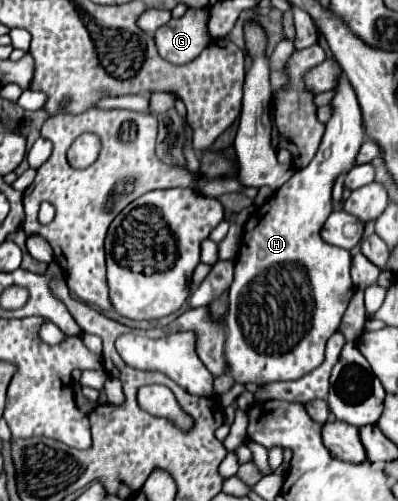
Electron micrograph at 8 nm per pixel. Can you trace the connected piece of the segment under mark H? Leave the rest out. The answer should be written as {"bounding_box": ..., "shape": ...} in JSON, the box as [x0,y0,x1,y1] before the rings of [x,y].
{"bounding_box":[225,76,365,384],"shape":[[[345,76],[339,78],[339,84],[337,84],[337,96],[333,98],[331,106],[335,108],[333,110],[333,116],[331,120],[327,122],[327,128],[325,128],[325,136],[321,140],[321,146],[319,146],[319,152],[315,154],[315,158],[311,160],[311,164],[303,170],[297,170],[263,206],[259,206],[251,216],[249,220],[245,222],[243,226],[243,238],[241,238],[241,248],[239,248],[239,254],[237,254],[237,262],[235,262],[235,280],[231,284],[231,290],[229,290],[229,310],[227,310],[227,342],[225,342],[225,356],[227,356],[227,364],[229,364],[229,372],[233,376],[235,382],[241,382],[241,384],[247,384],[247,382],[255,382],[255,384],[267,384],[267,382],[281,382],[281,380],[297,380],[305,374],[309,374],[311,370],[315,370],[317,366],[321,366],[323,362],[323,354],[325,354],[325,344],[329,340],[329,336],[333,332],[337,332],[339,324],[341,324],[341,318],[349,306],[349,300],[353,296],[353,284],[351,284],[351,276],[349,276],[349,264],[351,264],[351,254],[343,248],[335,248],[327,242],[323,242],[321,238],[321,228],[323,228],[323,222],[329,218],[329,214],[333,212],[333,200],[331,200],[331,190],[333,190],[333,184],[337,180],[339,174],[343,172],[349,172],[353,166],[355,166],[355,158],[359,154],[359,146],[363,144],[365,140],[365,134],[363,134],[363,118],[361,118],[361,110],[359,110],[359,102],[357,102],[357,96],[351,88],[351,84],[347,82]]]}

